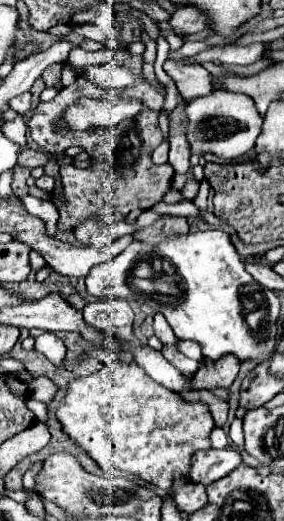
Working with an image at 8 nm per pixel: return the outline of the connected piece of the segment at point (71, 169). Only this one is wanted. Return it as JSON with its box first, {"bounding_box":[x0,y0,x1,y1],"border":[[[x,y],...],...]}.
{"bounding_box":[28,78,174,232],"border":[[[78,78],[72,86],[62,88],[54,100],[40,102],[28,122],[30,136],[42,150],[62,152],[70,146],[80,146],[90,154],[92,164],[88,169],[79,169],[73,164],[60,167],[61,183],[64,186],[60,198],[54,200],[54,206],[60,212],[58,218],[60,232],[74,232],[74,228],[88,218],[96,218],[100,226],[108,226],[118,220],[134,224],[144,210],[162,202],[164,196],[172,190],[174,170],[156,166],[150,158],[154,148],[164,142],[164,134],[158,126],[158,118],[154,120],[156,126],[138,126],[136,120],[126,120],[112,130],[94,130],[94,132],[90,130],[68,136],[60,136],[54,132],[54,118],[58,118],[58,114],[62,114],[62,110],[74,104],[80,96],[90,96],[86,94],[88,92],[86,88],[88,84],[82,78]]]}

